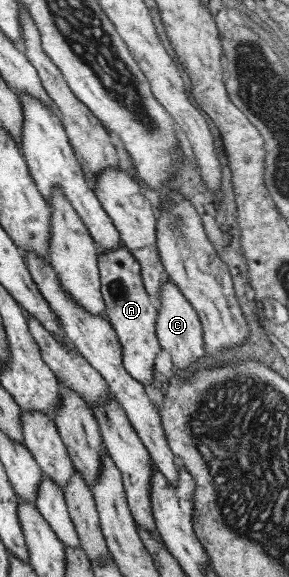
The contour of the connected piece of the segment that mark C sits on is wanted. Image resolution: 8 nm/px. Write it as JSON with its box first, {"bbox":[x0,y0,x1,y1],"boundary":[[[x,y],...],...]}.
{"bbox":[156,279,204,371],"boundary":[[[170,279],[161,287],[160,300],[157,303],[158,312],[156,320],[156,333],[162,349],[169,351],[173,365],[178,369],[188,371],[189,365],[200,361],[204,352],[203,327],[192,304],[180,291],[180,288]]]}

